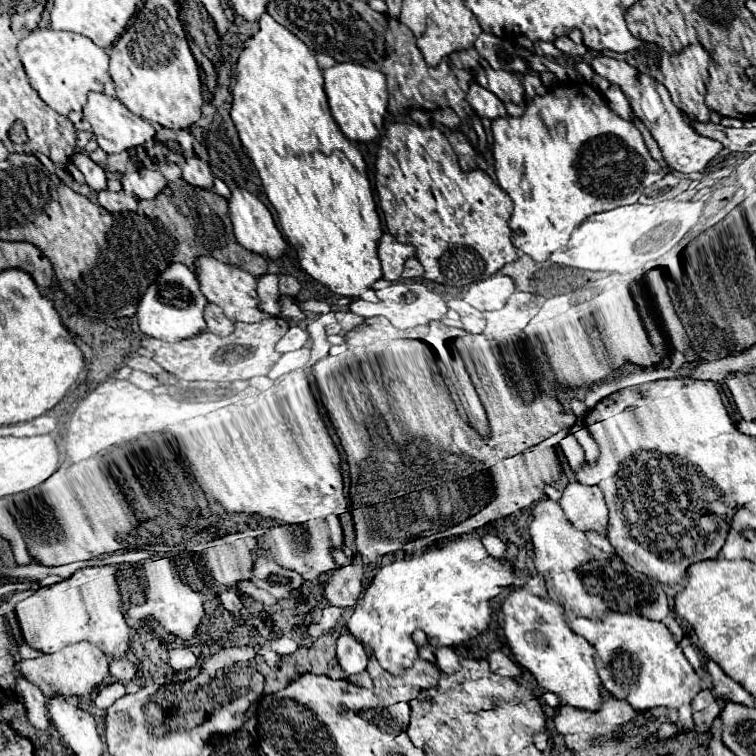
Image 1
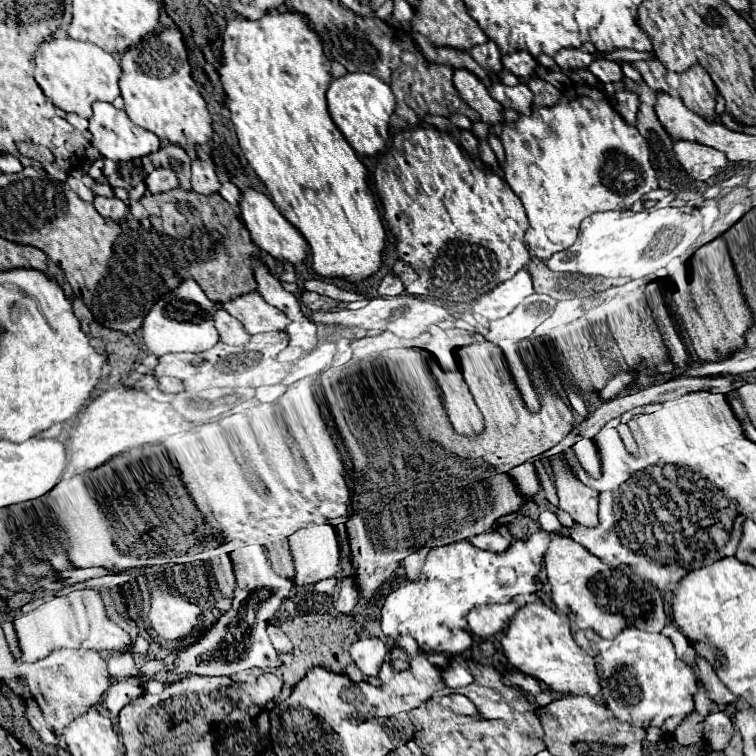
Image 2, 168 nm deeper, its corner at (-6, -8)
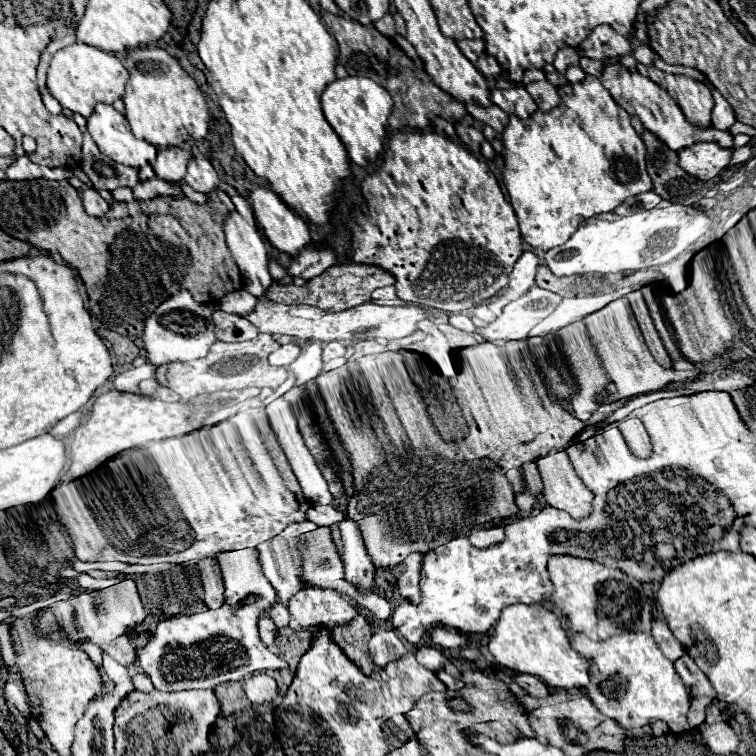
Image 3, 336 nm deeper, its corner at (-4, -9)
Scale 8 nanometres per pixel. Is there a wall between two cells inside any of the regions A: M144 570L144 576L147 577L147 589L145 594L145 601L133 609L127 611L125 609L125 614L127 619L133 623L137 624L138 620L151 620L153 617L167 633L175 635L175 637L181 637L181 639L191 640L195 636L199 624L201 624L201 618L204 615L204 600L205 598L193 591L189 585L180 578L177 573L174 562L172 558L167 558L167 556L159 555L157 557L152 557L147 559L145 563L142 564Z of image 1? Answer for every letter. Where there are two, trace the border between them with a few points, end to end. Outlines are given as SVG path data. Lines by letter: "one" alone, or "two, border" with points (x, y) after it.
A: one

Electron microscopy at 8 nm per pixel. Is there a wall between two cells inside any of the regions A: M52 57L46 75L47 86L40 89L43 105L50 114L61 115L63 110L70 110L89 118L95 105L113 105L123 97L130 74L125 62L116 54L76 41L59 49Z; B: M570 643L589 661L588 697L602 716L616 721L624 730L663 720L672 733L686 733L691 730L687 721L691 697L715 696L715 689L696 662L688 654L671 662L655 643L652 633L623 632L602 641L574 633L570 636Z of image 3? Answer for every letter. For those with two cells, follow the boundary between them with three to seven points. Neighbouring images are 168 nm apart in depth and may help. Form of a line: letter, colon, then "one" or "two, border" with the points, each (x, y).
A: two, border (46, 86), (50, 95), (64, 109)
B: two, border (673, 662), (673, 668), (690, 697)

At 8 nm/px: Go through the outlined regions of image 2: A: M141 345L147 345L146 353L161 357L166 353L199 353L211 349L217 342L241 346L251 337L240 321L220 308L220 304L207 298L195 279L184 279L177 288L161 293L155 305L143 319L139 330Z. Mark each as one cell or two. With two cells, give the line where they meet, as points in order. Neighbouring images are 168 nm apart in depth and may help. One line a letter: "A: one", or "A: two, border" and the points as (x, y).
A: two, border (219, 307), (213, 315), (213, 323), (220, 341)

